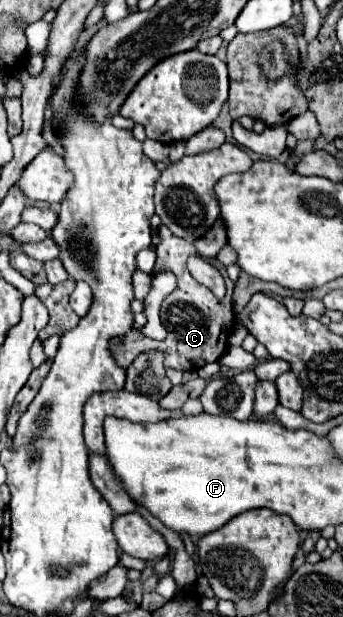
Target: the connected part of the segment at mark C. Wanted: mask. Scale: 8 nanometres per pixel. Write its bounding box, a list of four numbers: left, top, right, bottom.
[119,225,235,371]

